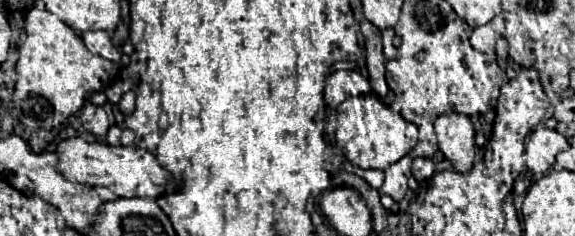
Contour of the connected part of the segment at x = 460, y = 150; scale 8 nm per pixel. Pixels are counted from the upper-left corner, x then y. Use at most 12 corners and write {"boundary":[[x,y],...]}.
{"boundary":[[458,112],[434,120],[442,154],[466,172],[475,157],[472,120]]}

